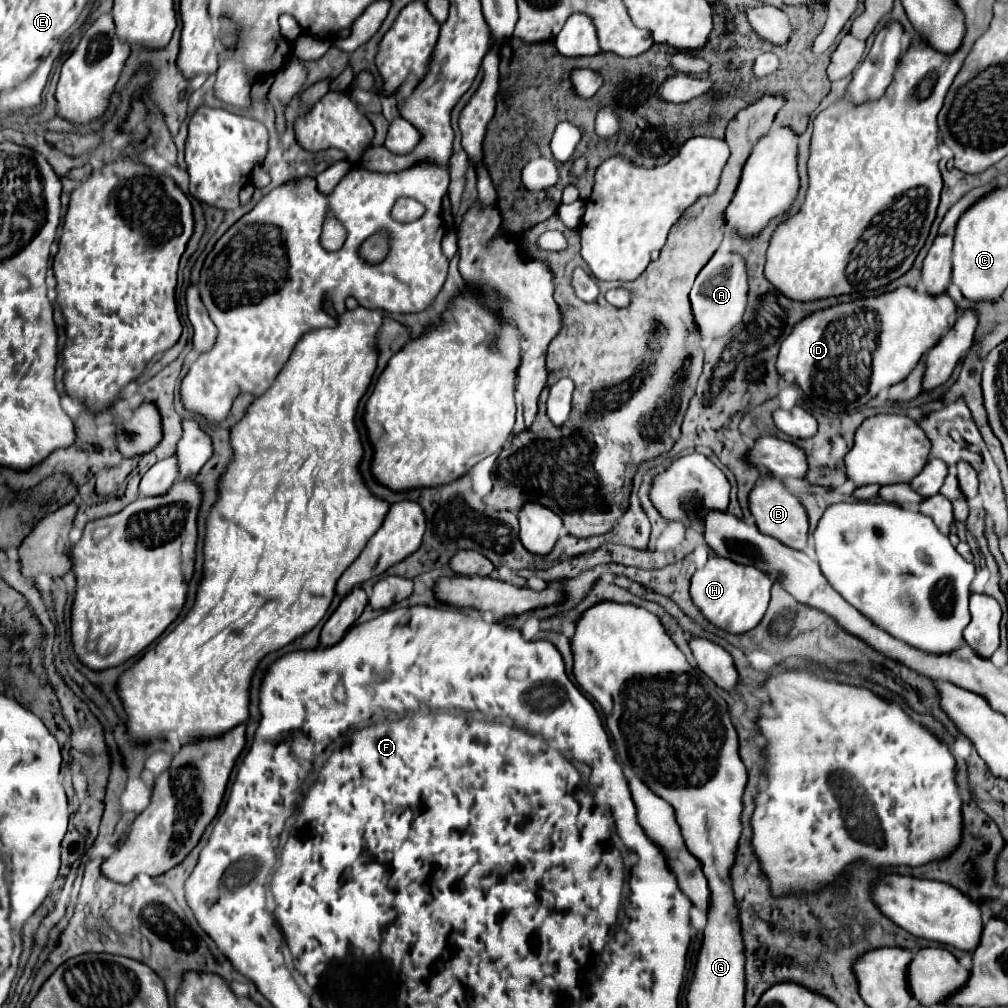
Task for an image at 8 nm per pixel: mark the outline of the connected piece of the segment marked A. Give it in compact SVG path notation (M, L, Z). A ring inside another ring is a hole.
M716 251L712 259L704 265L704 269L698 273L696 283L690 291L690 303L696 317L696 323L700 325L700 333L704 343L710 339L718 339L732 325L740 323L740 317L746 309L746 293L748 293L748 275L746 275L746 263L740 253L734 251Z

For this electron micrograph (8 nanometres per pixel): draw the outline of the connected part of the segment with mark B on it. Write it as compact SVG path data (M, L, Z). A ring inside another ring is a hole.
M764 475L748 493L748 505L750 511L756 519L758 529L764 535L772 535L778 541L782 541L784 545L792 547L792 549L804 549L806 541L808 541L808 517L804 507L800 505L800 501L782 485L782 481L778 481L772 475Z

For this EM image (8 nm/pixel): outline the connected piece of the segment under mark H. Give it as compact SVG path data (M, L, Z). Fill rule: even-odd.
M724 557L708 559L702 569L696 569L692 575L690 595L696 607L704 613L704 617L714 623L716 627L728 633L746 633L760 623L764 611L770 601L772 579L768 573L756 567L744 567Z

